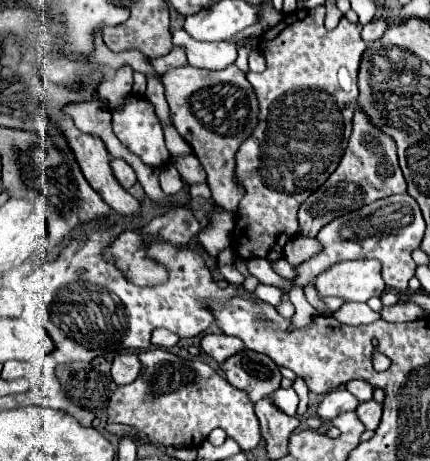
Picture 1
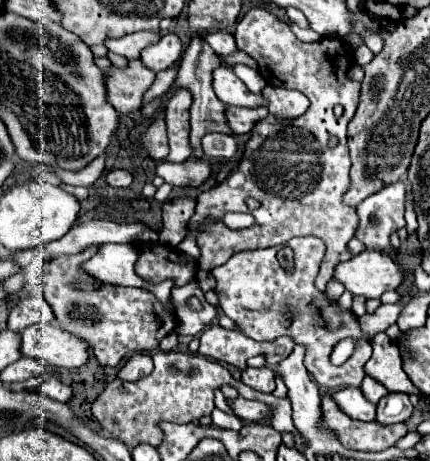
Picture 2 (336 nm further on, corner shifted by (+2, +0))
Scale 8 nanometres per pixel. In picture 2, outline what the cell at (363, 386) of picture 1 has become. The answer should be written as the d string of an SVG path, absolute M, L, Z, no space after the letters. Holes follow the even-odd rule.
M366 377L364 381L362 381L362 393L366 395L366 399L370 399L372 403L378 403L382 397L386 397L390 391L382 385L382 383L378 383L376 379L372 379L372 377Z

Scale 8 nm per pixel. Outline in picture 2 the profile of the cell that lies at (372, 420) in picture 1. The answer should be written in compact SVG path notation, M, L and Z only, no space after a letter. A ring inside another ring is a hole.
M390 393L386 395L386 399L380 399L376 421L382 425L402 423L410 419L412 411L414 411L414 405L408 393Z

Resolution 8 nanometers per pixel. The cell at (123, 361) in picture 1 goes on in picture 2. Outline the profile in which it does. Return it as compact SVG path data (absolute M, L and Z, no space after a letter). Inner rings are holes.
M136 353L128 359L128 363L120 369L118 377L124 381L136 381L152 373L152 357L146 353Z

